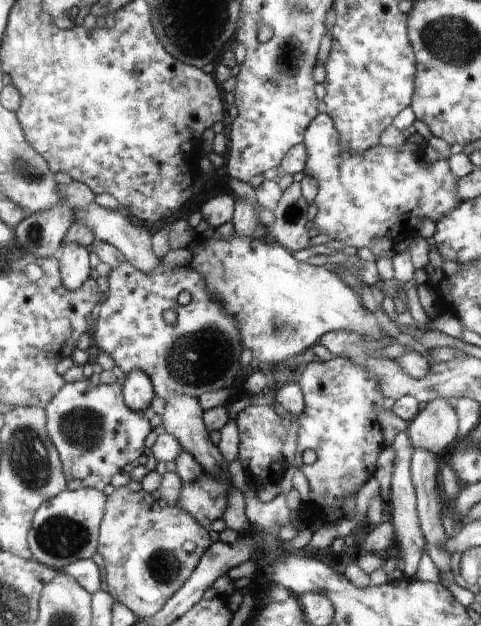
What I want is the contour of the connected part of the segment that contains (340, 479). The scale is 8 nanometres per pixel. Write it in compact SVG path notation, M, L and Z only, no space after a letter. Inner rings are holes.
M334 356L330 361L313 361L309 363L303 373L295 375L295 380L300 386L303 398L304 409L299 413L297 424L299 425L299 437L297 437L297 453L295 455L294 466L305 474L310 487L310 501L307 505L302 503L303 508L298 510L302 516L299 521L305 521L305 527L309 527L315 518L314 513L323 521L325 513L331 511L329 505L339 505L341 497L355 493L375 471L375 463L379 457L379 451L383 447L383 433L377 423L377 417L373 413L375 399L381 395L378 385L379 377L369 374L368 370L363 370L352 365L347 359ZM306 449L315 451L317 459L313 465L305 465L302 456Z

